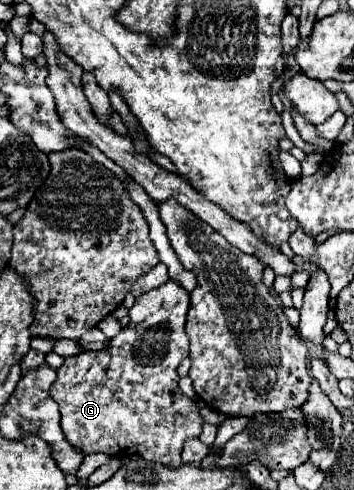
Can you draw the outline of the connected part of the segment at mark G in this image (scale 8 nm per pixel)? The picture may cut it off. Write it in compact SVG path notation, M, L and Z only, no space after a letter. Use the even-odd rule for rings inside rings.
M167 281L137 299L129 311L131 325L111 339L109 351L85 351L65 359L63 367L57 369L57 381L51 387L51 397L59 405L61 427L71 445L81 449L85 455L107 453L117 457L125 453L139 453L147 461L179 467L183 443L191 437L199 437L203 425L195 401L181 393L177 375L181 359L189 355L189 339L185 333L189 303L189 291L177 281Z

